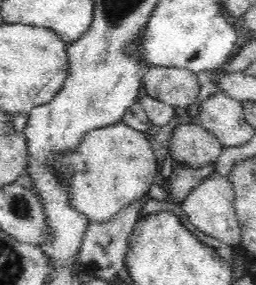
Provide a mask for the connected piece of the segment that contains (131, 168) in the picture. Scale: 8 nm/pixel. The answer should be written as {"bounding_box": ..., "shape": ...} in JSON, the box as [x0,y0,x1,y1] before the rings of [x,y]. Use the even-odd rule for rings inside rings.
{"bounding_box":[55,121,159,223],"shape":[[[123,121],[114,125],[96,128],[86,132],[76,151],[66,153],[55,161],[62,180],[68,182],[70,206],[88,218],[89,223],[106,223],[131,204],[144,200],[154,186],[154,178],[159,174],[157,159],[145,134],[126,125]]]}

